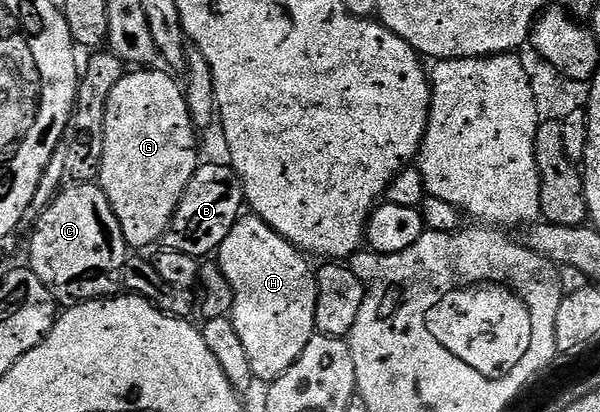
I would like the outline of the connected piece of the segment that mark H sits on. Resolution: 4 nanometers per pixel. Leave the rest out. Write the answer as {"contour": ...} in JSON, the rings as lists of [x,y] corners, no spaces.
{"contour":[[[253,213],[243,214],[236,221],[236,225],[232,229],[232,233],[228,233],[228,237],[224,237],[224,241],[218,247],[216,252],[216,262],[219,268],[226,277],[228,277],[228,283],[232,285],[232,293],[234,294],[234,310],[232,312],[232,318],[236,325],[236,331],[240,333],[240,339],[244,341],[244,349],[248,352],[248,359],[252,361],[252,373],[255,380],[273,381],[279,379],[280,376],[286,372],[292,366],[295,361],[300,357],[300,353],[304,353],[304,349],[308,345],[308,341],[314,338],[316,334],[316,305],[318,304],[318,281],[316,278],[315,268],[310,268],[311,260],[307,258],[303,252],[299,251],[294,244],[290,243],[280,233],[276,233],[276,229],[272,229],[266,224],[265,221],[258,218]]]}

